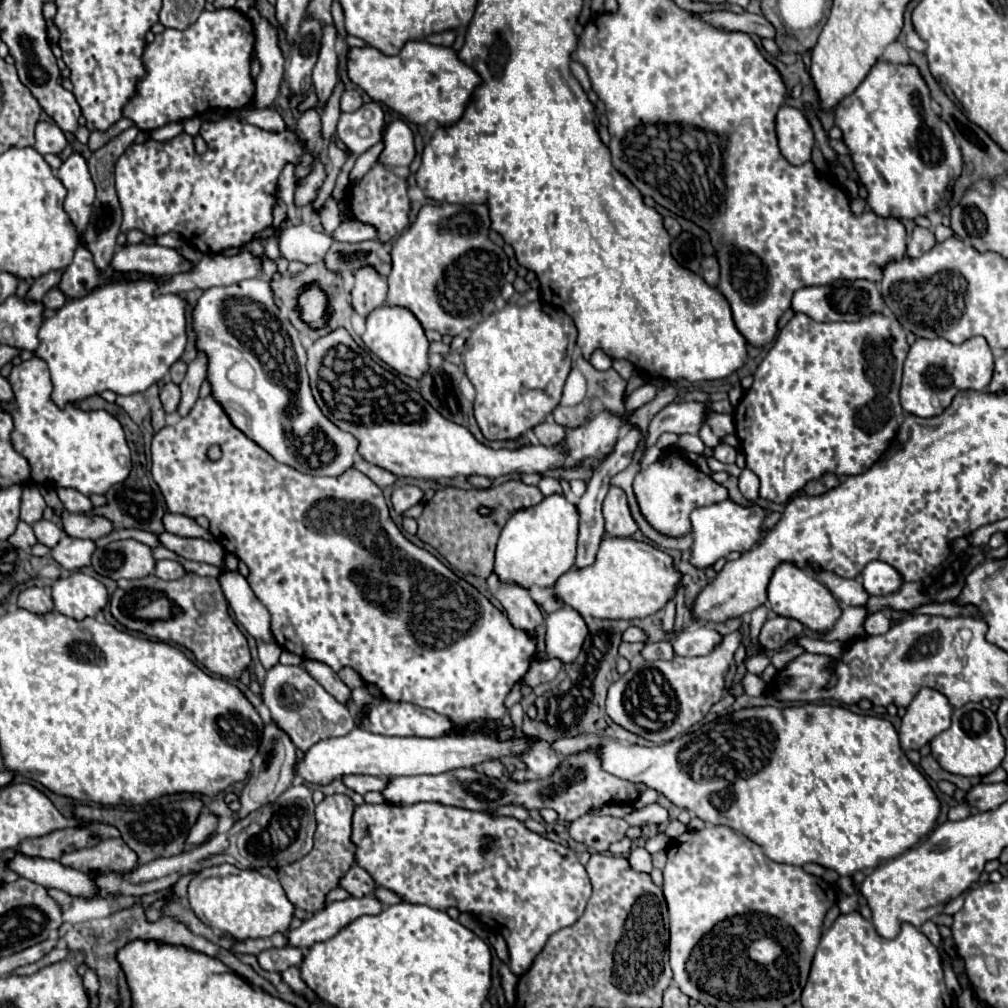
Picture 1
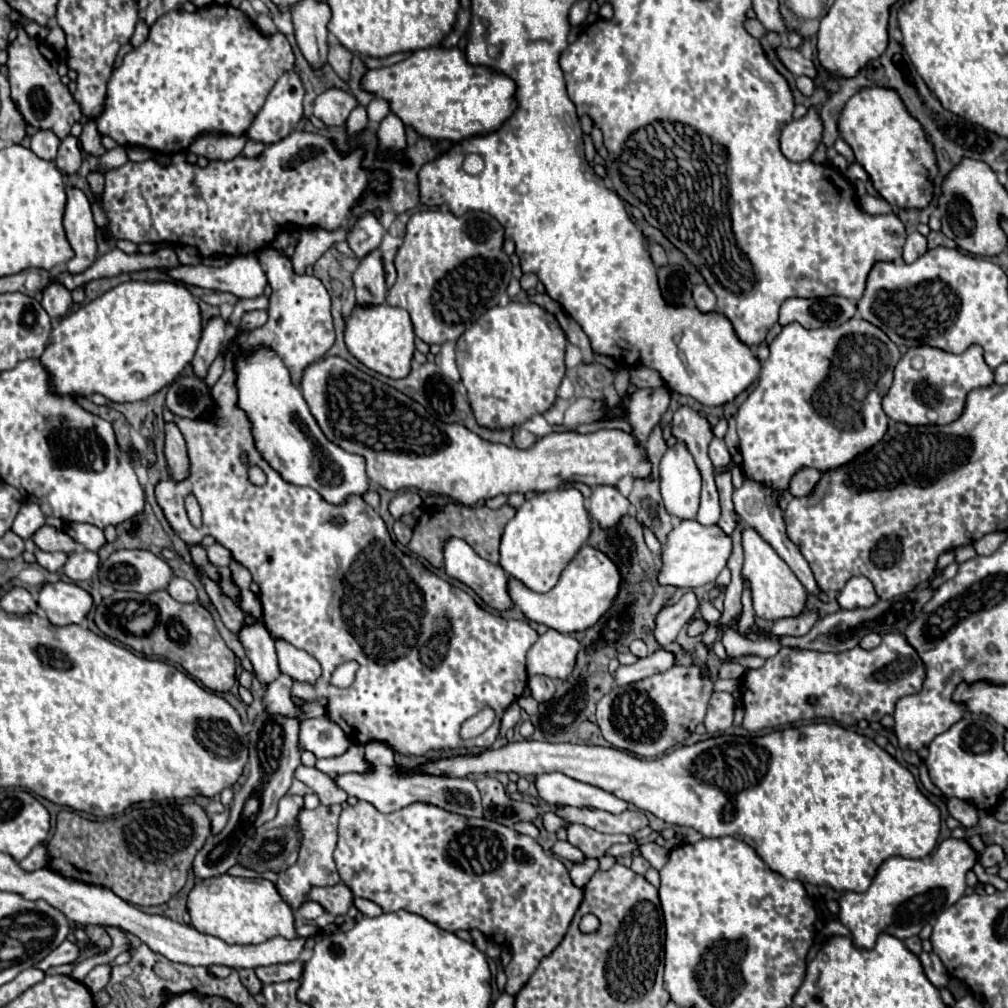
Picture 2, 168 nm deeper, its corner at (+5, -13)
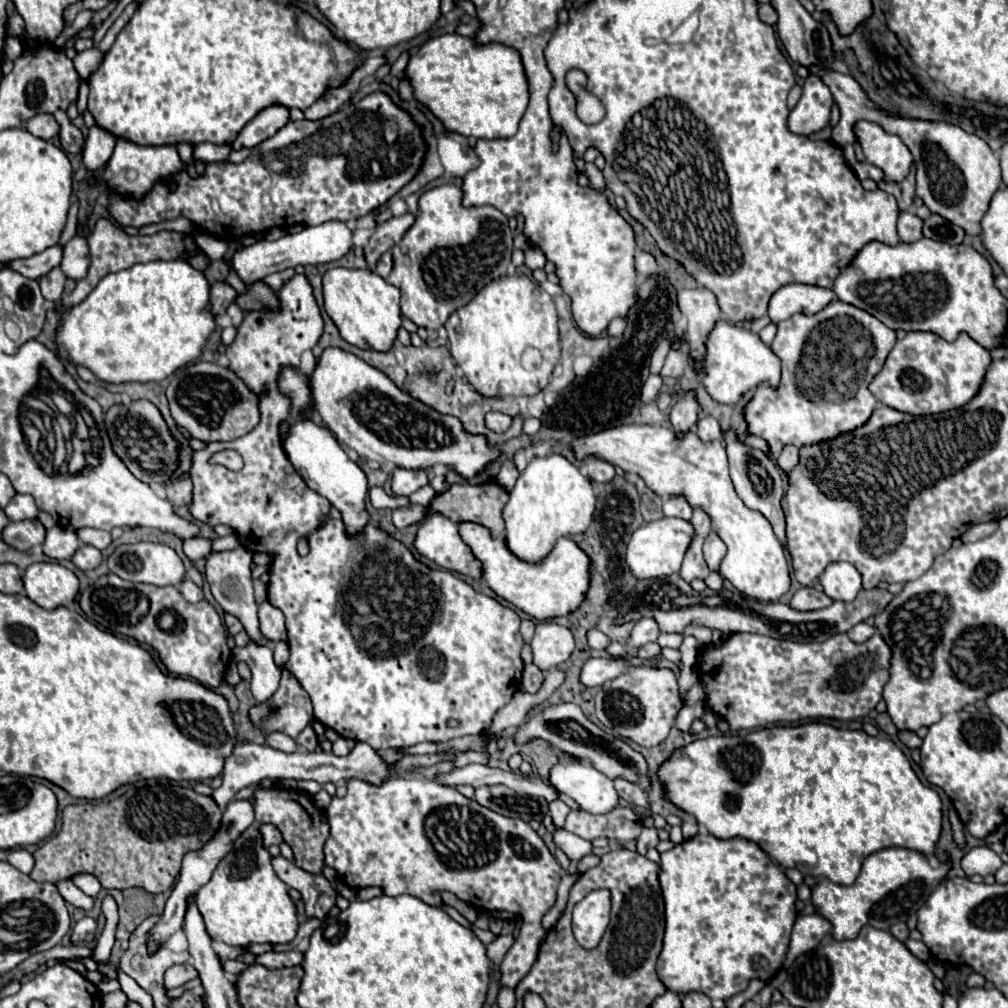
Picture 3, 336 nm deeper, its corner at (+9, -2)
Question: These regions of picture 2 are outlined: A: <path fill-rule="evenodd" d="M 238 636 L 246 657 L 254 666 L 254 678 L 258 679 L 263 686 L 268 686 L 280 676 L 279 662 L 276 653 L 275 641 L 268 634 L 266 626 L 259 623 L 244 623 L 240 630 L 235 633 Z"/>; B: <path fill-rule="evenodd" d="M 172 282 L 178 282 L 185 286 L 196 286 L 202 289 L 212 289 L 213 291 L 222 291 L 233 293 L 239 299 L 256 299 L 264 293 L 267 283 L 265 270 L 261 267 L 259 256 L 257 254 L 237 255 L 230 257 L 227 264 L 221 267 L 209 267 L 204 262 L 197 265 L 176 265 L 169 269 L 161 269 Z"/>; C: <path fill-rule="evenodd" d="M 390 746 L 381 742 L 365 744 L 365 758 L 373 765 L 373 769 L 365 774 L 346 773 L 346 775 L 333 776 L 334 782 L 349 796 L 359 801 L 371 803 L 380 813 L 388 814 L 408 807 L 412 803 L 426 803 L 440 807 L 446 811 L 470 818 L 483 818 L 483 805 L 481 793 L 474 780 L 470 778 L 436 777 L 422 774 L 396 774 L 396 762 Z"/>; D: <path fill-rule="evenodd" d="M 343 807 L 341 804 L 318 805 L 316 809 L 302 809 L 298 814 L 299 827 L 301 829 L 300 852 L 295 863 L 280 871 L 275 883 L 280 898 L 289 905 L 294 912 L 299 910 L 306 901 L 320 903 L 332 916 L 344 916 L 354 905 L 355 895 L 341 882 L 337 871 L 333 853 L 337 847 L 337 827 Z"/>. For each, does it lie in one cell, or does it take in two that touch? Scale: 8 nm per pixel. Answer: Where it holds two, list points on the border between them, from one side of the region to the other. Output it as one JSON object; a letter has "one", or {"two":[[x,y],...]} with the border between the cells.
{"A":"one","B":"one","C":"one","D":{"two":[[341,882],[326,886],[314,886],[307,893],[309,899]]}}

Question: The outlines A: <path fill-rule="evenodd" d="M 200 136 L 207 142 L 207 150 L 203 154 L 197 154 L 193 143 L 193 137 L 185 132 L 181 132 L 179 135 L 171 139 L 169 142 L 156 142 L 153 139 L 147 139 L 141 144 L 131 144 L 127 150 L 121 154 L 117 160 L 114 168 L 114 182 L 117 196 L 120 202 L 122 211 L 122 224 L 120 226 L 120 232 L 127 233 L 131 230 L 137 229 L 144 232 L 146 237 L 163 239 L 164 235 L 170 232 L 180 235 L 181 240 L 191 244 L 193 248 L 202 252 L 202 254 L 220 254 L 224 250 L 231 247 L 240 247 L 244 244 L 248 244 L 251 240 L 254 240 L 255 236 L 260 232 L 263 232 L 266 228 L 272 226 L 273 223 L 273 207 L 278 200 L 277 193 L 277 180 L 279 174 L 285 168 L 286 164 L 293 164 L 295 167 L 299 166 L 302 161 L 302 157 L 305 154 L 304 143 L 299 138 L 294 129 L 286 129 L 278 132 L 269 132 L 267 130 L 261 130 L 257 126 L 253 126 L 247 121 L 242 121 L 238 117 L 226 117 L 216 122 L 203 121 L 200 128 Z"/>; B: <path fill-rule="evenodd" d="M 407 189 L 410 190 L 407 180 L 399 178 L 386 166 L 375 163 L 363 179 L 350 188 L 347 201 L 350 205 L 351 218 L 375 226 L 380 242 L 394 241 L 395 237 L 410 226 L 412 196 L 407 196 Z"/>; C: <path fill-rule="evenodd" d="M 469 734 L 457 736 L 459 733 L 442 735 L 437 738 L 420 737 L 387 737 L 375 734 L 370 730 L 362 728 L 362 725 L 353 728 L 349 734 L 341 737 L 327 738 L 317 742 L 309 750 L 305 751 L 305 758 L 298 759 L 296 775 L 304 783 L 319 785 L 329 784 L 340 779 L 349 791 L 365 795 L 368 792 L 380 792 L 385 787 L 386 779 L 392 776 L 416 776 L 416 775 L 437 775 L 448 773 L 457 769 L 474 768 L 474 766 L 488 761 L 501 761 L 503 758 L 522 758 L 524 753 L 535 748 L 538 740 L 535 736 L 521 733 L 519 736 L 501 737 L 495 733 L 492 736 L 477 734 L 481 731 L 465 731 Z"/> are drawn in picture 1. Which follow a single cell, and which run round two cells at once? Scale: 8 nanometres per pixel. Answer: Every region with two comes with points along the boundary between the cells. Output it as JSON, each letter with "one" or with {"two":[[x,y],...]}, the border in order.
{"A":"one","B":"one","C":{"two":[[340,778],[346,773],[365,773],[385,779]]}}

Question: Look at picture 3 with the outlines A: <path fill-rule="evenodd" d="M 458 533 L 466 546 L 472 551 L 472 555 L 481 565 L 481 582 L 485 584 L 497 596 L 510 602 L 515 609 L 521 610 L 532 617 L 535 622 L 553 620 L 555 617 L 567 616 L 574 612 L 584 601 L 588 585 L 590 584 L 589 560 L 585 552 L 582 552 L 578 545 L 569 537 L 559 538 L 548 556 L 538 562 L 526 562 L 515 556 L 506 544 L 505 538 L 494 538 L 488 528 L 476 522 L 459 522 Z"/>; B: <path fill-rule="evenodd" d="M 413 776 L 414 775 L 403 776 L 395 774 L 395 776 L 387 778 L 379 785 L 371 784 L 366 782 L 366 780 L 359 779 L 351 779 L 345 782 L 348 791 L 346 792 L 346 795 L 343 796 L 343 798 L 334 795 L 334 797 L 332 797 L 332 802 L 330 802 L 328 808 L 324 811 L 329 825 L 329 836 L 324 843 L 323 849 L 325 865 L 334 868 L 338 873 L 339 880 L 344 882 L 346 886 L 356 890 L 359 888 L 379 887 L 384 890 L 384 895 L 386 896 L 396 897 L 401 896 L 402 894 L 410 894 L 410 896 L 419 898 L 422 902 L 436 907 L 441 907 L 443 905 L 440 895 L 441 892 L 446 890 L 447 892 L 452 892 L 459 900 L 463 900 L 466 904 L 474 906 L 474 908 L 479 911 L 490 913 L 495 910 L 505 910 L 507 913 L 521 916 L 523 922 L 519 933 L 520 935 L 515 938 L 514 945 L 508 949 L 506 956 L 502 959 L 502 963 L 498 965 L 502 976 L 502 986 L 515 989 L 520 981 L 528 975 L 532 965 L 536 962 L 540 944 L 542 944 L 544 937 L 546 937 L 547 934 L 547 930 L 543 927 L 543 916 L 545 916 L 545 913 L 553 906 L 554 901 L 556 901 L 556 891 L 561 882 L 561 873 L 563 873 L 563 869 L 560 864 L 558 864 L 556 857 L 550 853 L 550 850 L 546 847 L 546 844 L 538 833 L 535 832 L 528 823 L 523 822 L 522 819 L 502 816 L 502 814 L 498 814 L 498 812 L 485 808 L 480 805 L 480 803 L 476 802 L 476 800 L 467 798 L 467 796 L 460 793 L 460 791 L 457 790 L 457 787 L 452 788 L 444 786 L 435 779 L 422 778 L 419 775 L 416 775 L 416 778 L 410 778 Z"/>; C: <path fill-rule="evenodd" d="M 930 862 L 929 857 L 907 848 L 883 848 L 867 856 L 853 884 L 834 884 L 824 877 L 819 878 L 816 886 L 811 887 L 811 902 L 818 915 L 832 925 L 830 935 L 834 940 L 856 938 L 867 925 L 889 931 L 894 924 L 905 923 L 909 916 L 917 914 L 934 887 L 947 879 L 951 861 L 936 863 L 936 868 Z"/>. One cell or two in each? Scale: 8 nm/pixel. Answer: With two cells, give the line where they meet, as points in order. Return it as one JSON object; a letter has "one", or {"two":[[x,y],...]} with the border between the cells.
{"A":"one","B":"one","C":"one"}

